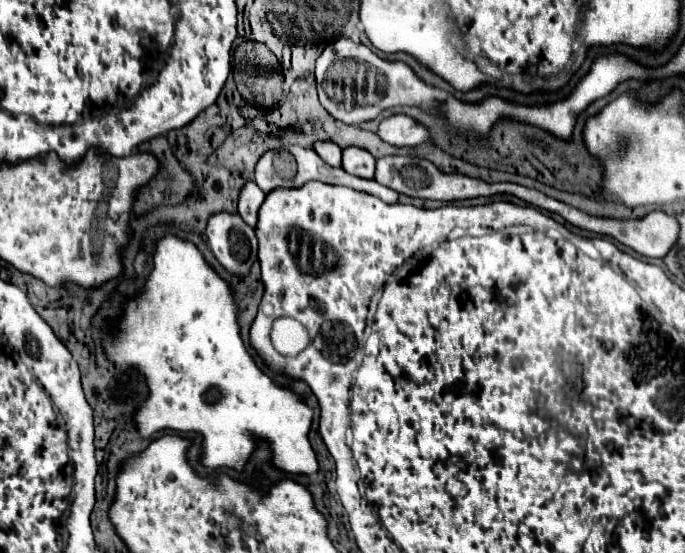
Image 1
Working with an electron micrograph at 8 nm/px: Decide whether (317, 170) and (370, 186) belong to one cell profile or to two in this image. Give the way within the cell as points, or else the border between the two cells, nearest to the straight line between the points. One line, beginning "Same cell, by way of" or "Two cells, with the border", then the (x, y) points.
Same cell, by way of (344, 179)

